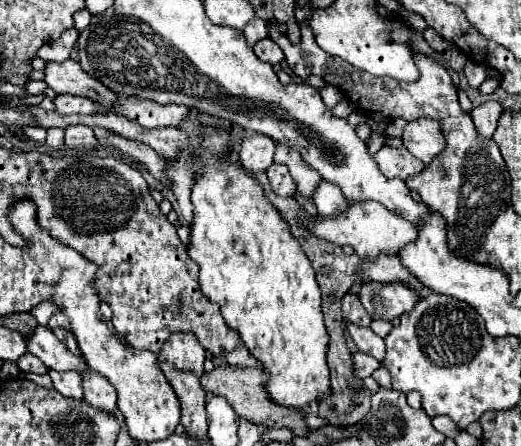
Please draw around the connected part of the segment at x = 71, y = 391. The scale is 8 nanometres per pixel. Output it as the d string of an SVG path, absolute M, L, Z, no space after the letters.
M51 370L49 376L53 378L55 390L59 390L65 398L83 400L83 376L79 376L77 372L57 372L57 370Z

